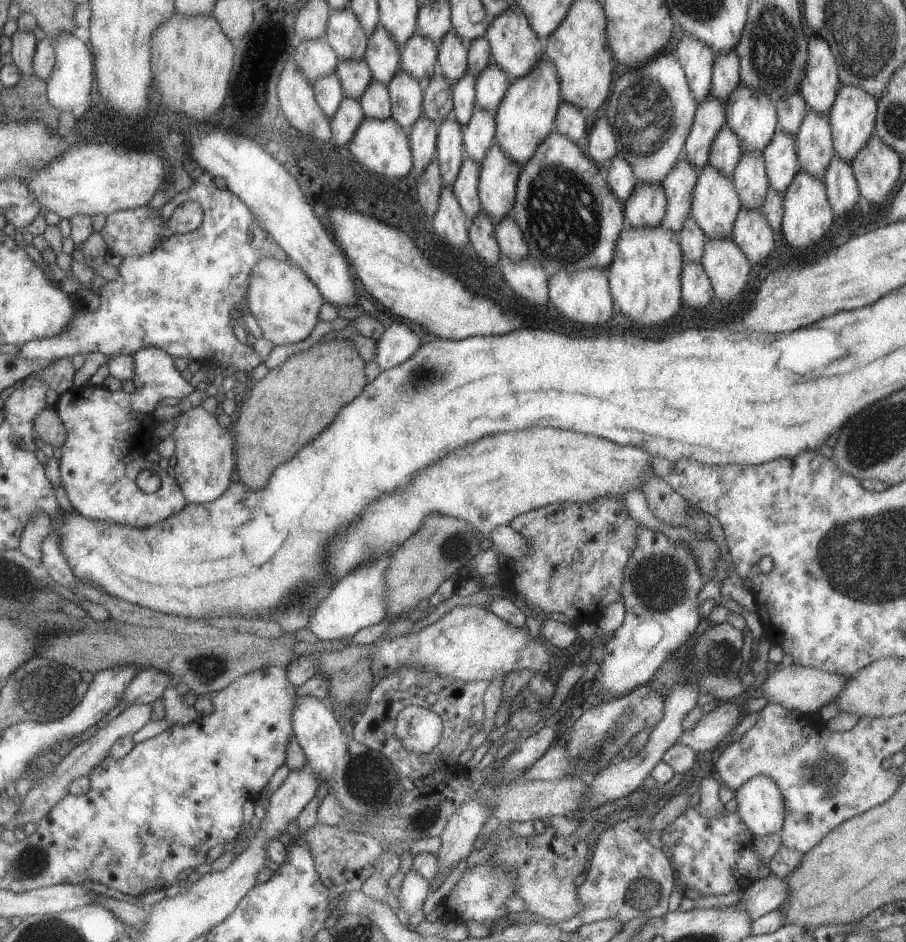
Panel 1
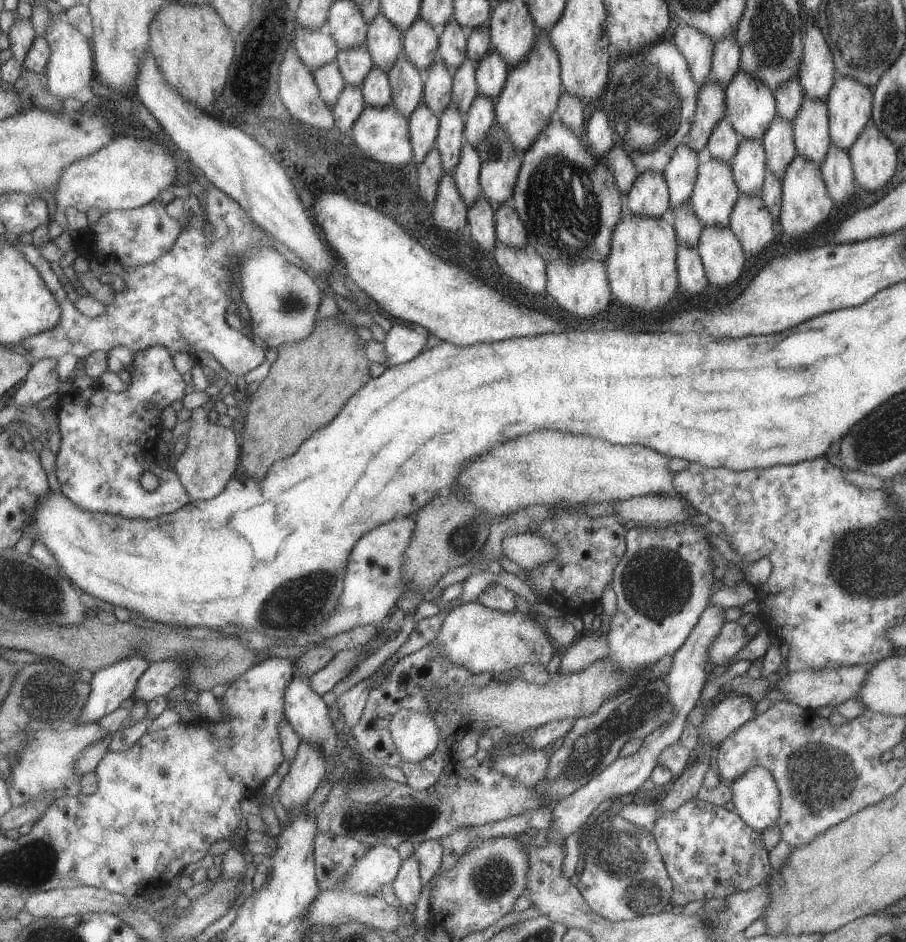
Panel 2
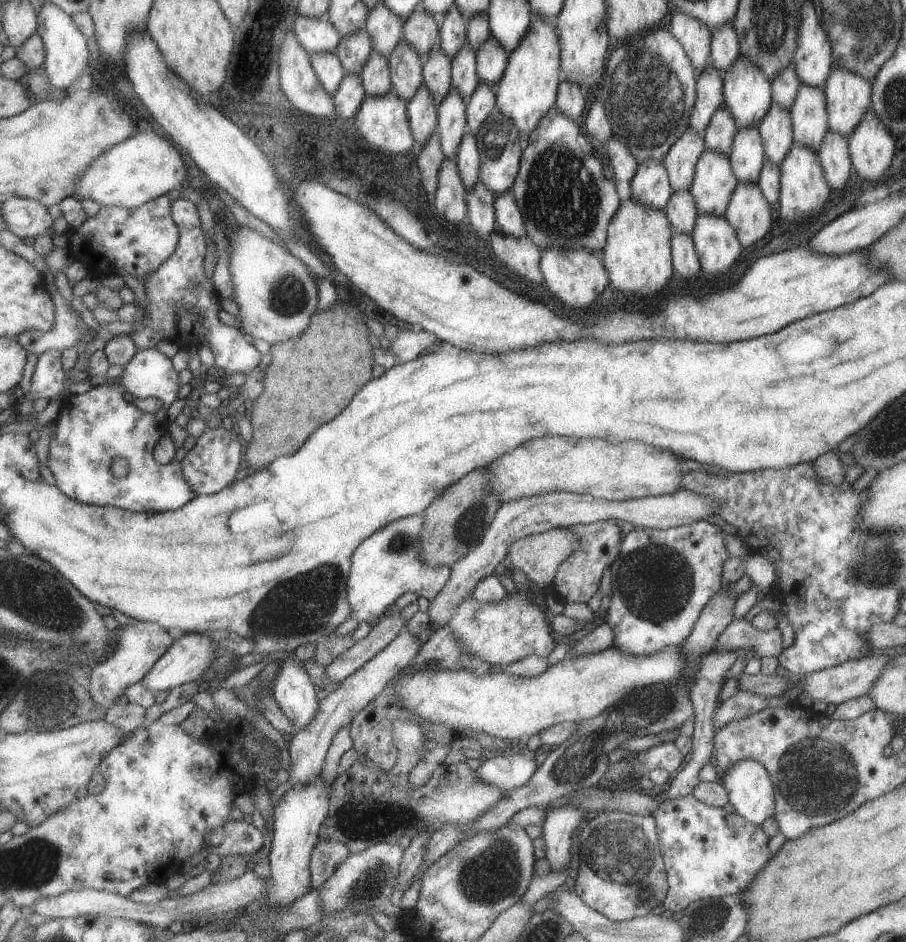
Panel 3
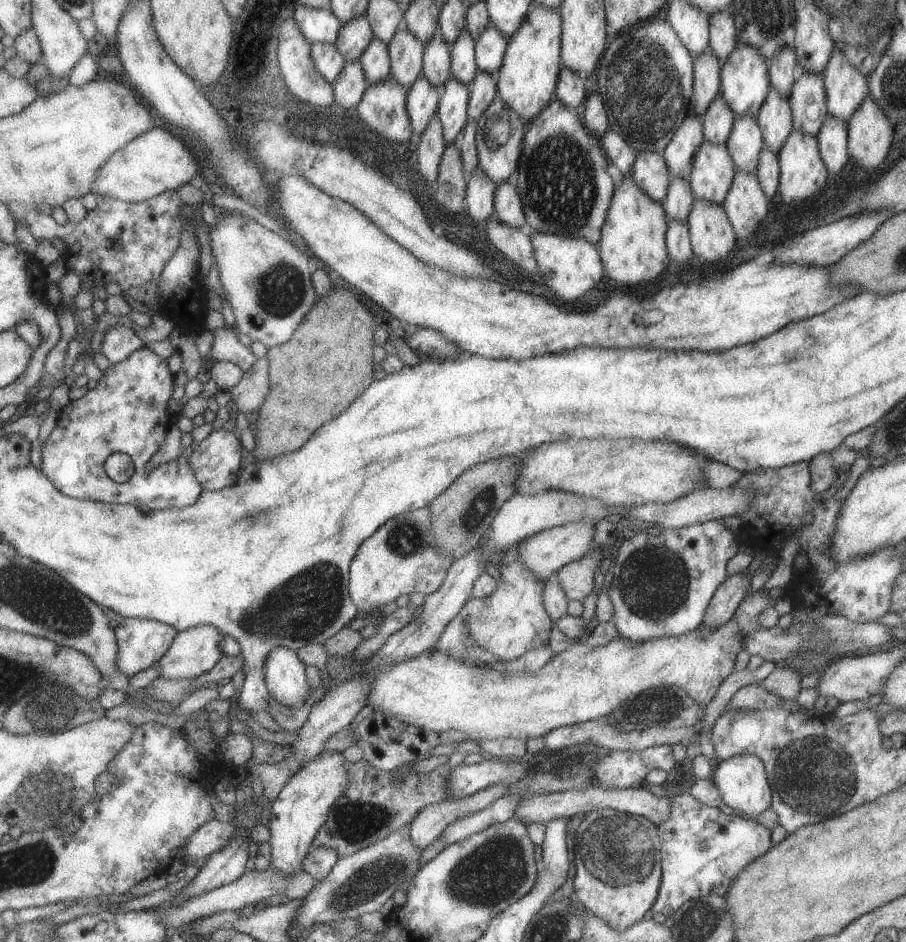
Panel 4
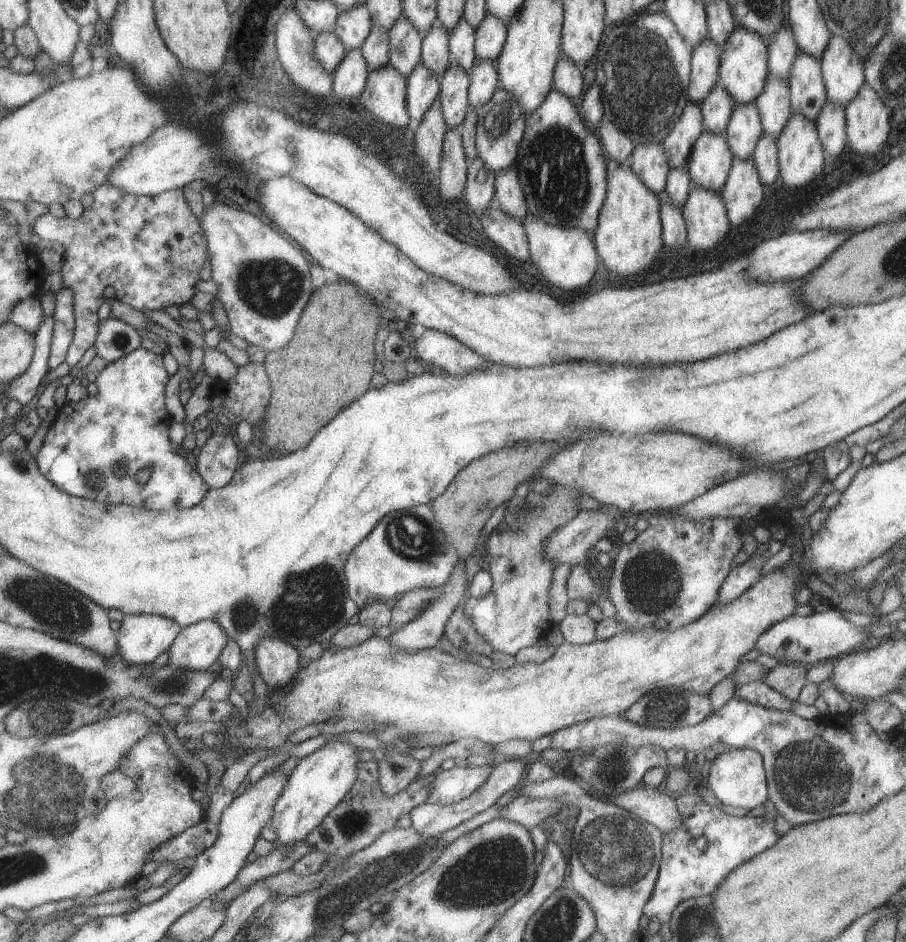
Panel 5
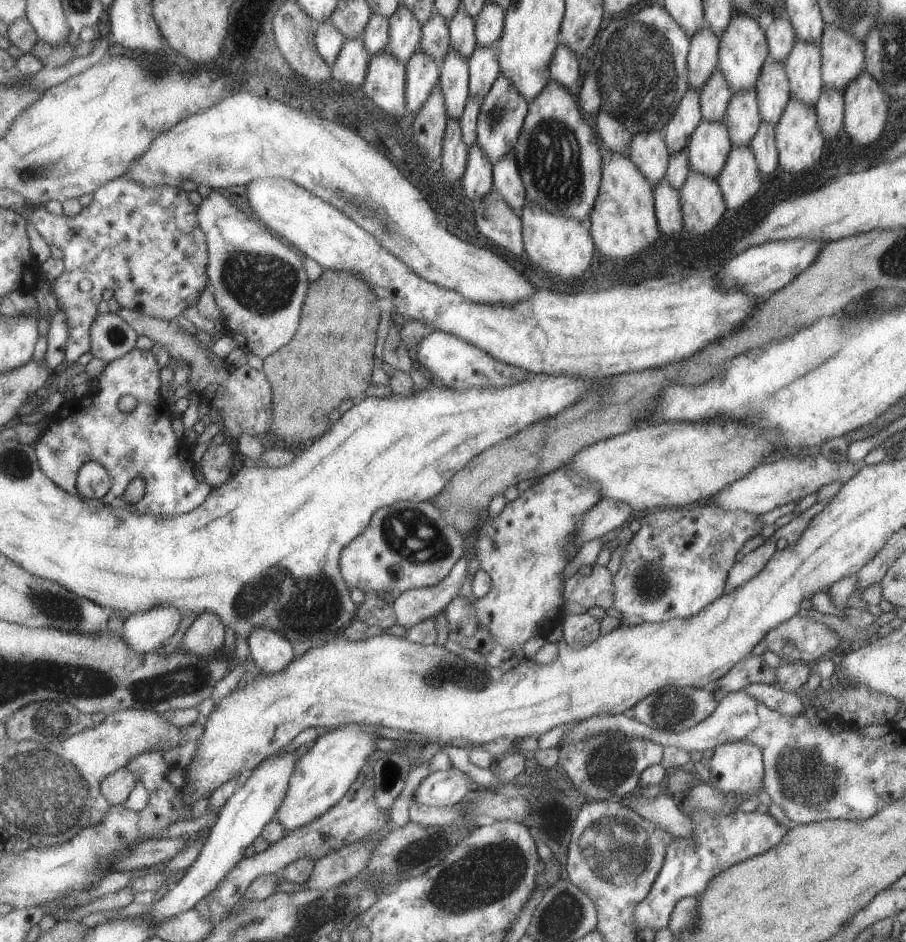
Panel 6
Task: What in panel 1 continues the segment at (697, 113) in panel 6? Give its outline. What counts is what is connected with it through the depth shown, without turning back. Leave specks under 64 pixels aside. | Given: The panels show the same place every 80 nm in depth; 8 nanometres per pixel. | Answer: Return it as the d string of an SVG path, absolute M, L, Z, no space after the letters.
M685 154L670 166L663 182L659 183L667 201L665 215L660 226L678 232L683 220L689 215L697 177L696 168L688 161Z

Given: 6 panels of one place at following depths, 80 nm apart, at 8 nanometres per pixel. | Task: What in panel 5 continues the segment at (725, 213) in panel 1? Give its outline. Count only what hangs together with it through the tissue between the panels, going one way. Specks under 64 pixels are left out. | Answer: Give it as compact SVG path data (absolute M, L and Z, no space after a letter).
M704 128L696 136L686 160L691 186L701 185L720 194L733 157L726 133L712 133Z

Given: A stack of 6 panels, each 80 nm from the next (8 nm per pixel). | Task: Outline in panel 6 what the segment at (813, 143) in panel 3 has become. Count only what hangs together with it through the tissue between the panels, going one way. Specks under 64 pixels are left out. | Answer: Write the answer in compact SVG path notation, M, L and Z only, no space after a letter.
M796 38L783 63L788 78L790 96L814 106L823 86L819 45Z

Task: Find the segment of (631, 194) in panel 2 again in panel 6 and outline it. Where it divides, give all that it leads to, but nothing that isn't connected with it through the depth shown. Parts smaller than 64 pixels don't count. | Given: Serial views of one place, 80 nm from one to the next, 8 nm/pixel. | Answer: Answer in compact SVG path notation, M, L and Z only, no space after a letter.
M642 130L633 133L628 144L628 154L651 186L657 184L666 173L670 154L664 143L663 132Z

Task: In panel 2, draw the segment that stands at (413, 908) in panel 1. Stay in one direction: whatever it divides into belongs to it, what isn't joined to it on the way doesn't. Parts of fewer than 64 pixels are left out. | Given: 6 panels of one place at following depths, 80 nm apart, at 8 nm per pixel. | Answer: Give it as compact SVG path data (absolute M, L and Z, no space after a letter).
M411 851L407 858L400 861L399 870L391 883L391 888L401 906L407 909L415 905L421 890L419 871L419 861L414 851Z

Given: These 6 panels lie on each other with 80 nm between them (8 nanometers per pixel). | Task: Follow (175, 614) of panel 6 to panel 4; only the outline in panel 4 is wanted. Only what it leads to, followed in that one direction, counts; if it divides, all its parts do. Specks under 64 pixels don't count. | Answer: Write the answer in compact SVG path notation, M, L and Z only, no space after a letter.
M124 617L114 628L118 646L116 665L129 678L145 670L166 653L176 635L176 628L161 621Z

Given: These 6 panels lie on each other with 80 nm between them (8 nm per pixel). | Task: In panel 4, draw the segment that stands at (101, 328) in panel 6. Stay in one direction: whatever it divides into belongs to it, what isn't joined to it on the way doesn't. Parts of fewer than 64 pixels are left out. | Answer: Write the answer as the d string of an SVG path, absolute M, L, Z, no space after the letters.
M112 325L104 332L99 351L110 364L117 364L141 346L143 342L132 328Z

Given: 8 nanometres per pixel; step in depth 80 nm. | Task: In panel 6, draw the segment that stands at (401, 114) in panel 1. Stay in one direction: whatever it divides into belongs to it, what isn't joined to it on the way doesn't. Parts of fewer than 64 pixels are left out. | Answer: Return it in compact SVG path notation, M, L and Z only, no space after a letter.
M403 4L388 16L388 43L386 50L403 64L420 48L420 22Z

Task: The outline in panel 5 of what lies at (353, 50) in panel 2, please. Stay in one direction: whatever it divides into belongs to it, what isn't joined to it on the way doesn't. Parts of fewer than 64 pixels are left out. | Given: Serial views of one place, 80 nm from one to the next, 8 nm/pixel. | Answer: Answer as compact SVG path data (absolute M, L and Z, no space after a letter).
M356 4L344 11L338 11L332 30L348 51L360 47L372 27L369 11L363 4Z

